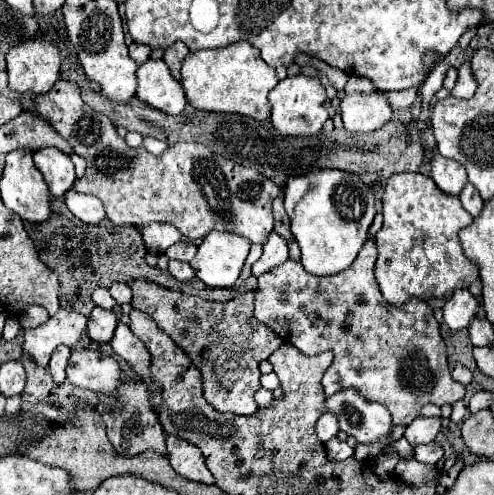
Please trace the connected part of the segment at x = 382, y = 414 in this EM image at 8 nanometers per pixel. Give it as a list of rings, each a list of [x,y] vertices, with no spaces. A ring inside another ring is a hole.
[[[340,390],[324,400],[326,412],[336,414],[338,426],[358,442],[376,442],[392,432],[388,410],[378,402],[368,402],[356,390]]]

